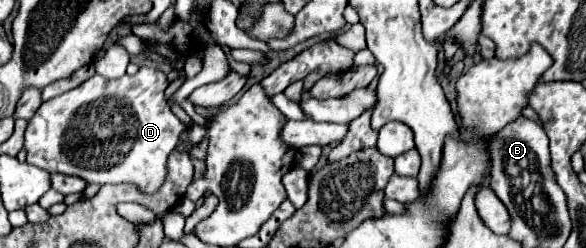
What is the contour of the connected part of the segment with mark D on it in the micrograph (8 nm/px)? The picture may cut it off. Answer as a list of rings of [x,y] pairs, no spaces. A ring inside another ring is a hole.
[[[143,66],[135,76],[105,80],[95,74],[81,86],[55,96],[39,106],[25,130],[27,162],[47,172],[79,176],[89,184],[133,184],[143,194],[155,194],[167,176],[167,158],[177,148],[181,132],[187,124],[181,122],[169,108],[163,92],[167,88],[165,74],[155,66]]]

